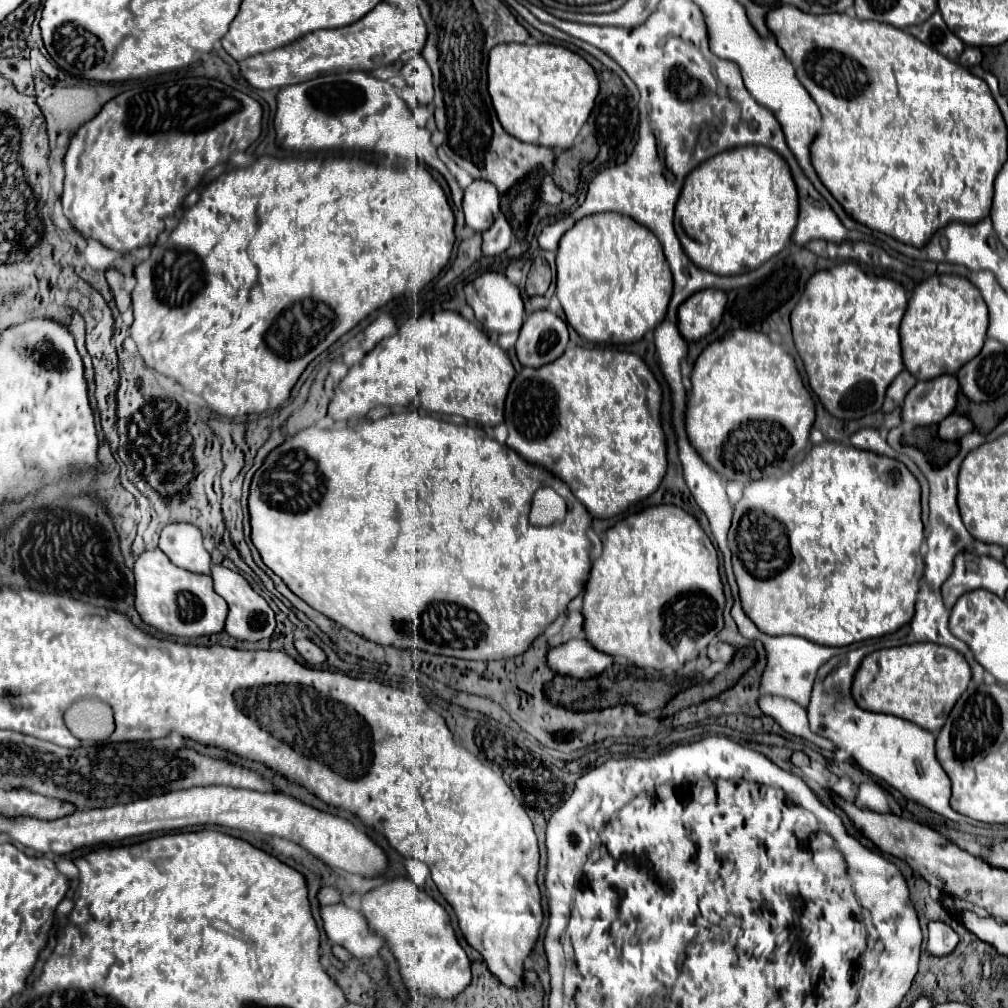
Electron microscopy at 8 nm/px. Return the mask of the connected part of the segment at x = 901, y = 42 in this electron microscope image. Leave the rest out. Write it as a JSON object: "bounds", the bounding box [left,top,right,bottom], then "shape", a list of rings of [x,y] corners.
{"bounds":[767,5,1007,247],"shape":[[[783,5],[771,15],[767,15],[767,25],[771,33],[775,35],[779,47],[785,51],[787,59],[797,71],[797,79],[801,85],[809,91],[813,101],[823,113],[823,129],[819,137],[811,145],[811,161],[817,171],[817,175],[823,179],[823,185],[831,191],[831,195],[843,205],[843,209],[859,223],[867,225],[869,229],[881,231],[897,241],[903,241],[907,245],[925,247],[929,239],[939,231],[943,225],[949,225],[953,221],[959,223],[977,223],[985,219],[991,211],[993,201],[993,181],[997,173],[1001,171],[1003,163],[1007,161],[1007,125],[1003,121],[1001,109],[997,107],[987,83],[973,73],[969,73],[963,65],[947,59],[939,51],[931,49],[929,45],[915,39],[911,33],[901,31],[889,23],[879,21],[861,21],[857,17],[849,17],[847,13],[831,13],[831,15],[811,15],[795,5]]]}

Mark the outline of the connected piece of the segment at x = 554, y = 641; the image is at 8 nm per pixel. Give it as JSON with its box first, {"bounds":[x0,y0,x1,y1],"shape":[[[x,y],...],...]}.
{"bounds":[549,611,583,647],"shape":[[[581,611],[569,613],[569,619],[563,625],[561,633],[557,633],[555,637],[549,639],[549,647],[559,647],[559,645],[563,645],[571,639],[577,639],[577,637],[583,637],[583,613]]]}

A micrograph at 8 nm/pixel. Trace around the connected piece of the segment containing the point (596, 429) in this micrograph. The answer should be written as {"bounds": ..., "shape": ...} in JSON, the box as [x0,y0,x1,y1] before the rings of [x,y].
{"bounds":[505,347,667,517],"shape":[[[569,347],[565,351],[563,357],[559,357],[557,361],[539,367],[539,369],[531,369],[531,367],[523,367],[523,371],[515,377],[515,381],[511,383],[509,395],[507,395],[507,403],[505,403],[505,423],[509,427],[509,437],[507,437],[507,447],[511,447],[513,451],[517,451],[523,459],[537,463],[545,469],[549,469],[551,473],[555,473],[559,479],[563,479],[573,495],[589,509],[589,513],[593,517],[615,517],[623,511],[627,511],[631,505],[635,505],[641,499],[647,499],[651,493],[657,491],[659,483],[663,481],[665,473],[667,473],[667,443],[665,443],[665,435],[661,427],[661,401],[663,391],[655,379],[655,375],[651,373],[651,369],[647,367],[647,363],[635,355],[635,353],[625,353],[625,351],[613,351],[613,349],[585,349],[585,347]]]}

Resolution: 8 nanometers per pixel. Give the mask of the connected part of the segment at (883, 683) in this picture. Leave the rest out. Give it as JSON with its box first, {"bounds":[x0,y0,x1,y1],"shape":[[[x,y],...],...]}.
{"bounds":[853,643,971,733],"shape":[[[913,643],[885,649],[885,673],[881,673],[879,657],[867,655],[853,681],[853,697],[867,711],[897,715],[937,733],[969,681],[971,667],[959,651],[935,643]]]}

